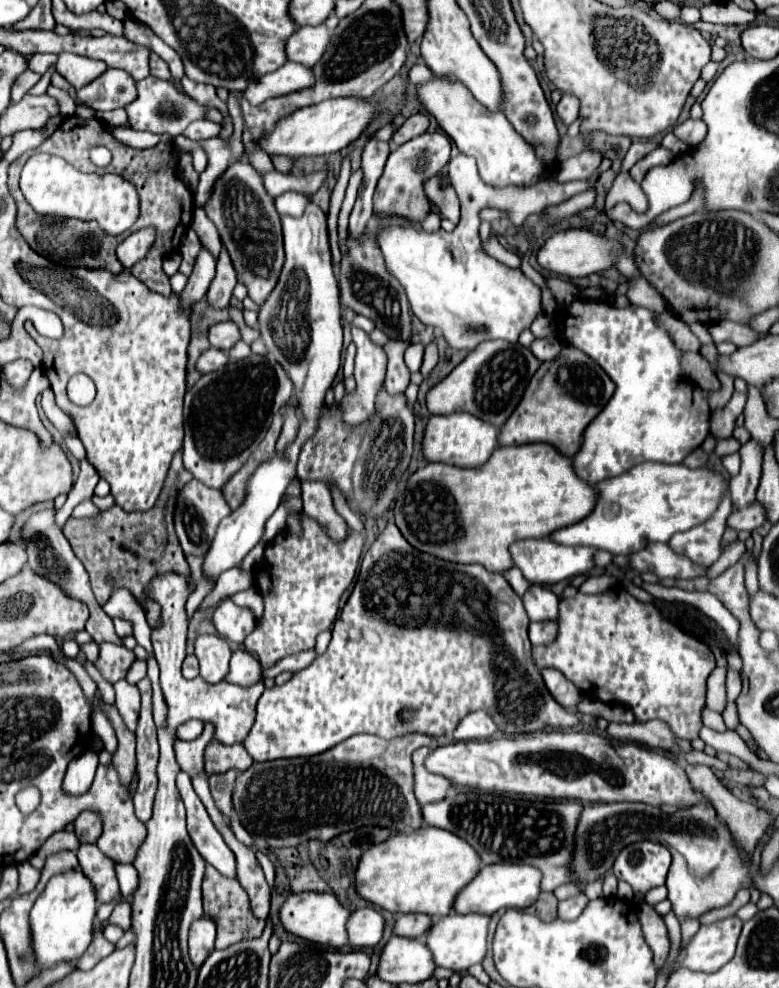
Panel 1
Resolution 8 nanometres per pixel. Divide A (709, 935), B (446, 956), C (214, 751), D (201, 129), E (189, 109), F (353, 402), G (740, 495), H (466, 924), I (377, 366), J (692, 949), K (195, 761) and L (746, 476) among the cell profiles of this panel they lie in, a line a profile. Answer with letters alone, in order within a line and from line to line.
A J
B H
C
D
E
F I
G L
K

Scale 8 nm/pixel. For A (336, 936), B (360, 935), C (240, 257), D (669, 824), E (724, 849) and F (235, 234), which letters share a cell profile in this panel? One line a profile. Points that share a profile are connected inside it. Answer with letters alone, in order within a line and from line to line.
A
B
C F
D E

